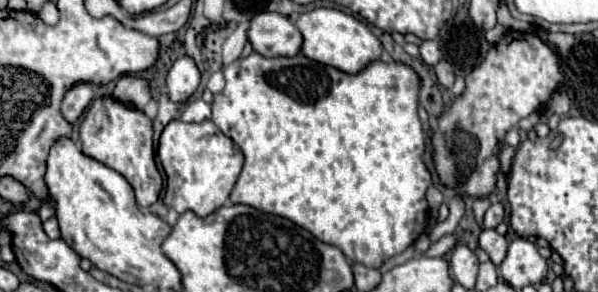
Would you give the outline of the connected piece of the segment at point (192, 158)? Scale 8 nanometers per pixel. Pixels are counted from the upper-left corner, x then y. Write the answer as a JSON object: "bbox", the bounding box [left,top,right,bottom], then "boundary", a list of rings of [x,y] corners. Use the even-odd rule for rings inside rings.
{"bbox":[157,121,243,217],"boundary":[[[171,121],[161,133],[157,155],[167,173],[167,193],[163,199],[165,205],[173,207],[177,213],[189,209],[199,217],[207,217],[229,201],[231,189],[243,167],[241,149],[229,137],[225,137],[213,121]]]}

